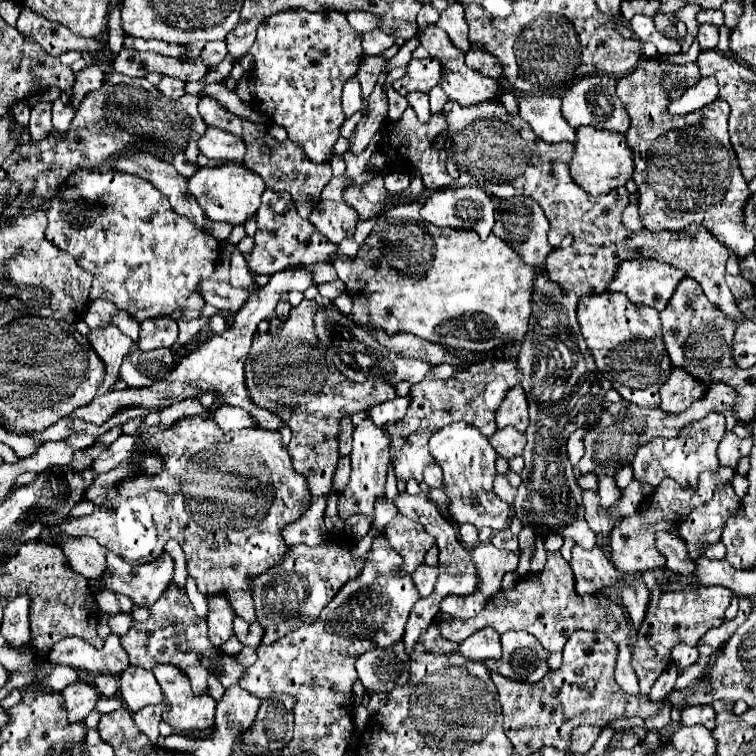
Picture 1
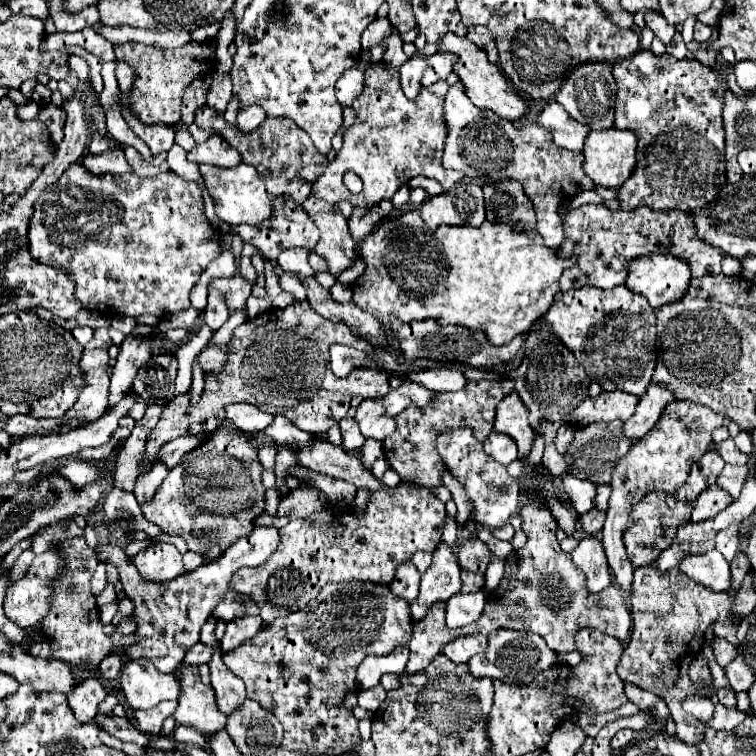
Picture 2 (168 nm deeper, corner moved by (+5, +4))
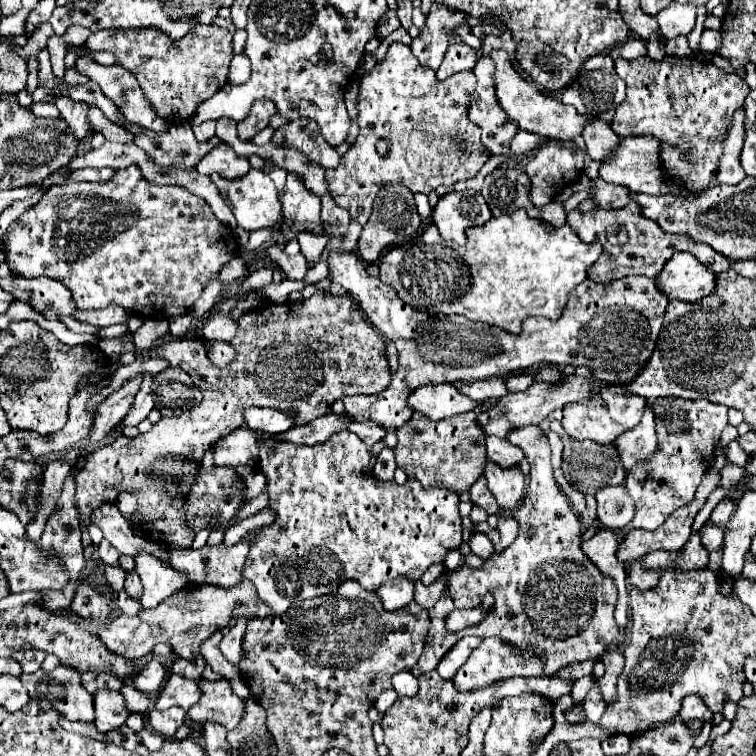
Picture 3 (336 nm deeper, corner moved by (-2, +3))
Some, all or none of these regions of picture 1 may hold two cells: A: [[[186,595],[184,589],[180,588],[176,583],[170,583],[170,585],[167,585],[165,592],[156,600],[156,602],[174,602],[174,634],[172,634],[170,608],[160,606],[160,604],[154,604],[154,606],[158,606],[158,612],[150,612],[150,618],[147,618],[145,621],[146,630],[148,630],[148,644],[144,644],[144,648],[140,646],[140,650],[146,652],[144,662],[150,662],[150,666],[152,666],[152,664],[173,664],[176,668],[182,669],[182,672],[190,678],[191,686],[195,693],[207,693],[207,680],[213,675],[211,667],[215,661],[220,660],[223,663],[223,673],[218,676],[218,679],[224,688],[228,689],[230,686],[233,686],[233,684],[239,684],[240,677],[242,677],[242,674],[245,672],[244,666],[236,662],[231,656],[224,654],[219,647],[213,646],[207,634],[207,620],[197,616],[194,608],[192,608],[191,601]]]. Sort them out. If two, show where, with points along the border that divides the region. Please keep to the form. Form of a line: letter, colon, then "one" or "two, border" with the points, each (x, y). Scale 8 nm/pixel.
A: one

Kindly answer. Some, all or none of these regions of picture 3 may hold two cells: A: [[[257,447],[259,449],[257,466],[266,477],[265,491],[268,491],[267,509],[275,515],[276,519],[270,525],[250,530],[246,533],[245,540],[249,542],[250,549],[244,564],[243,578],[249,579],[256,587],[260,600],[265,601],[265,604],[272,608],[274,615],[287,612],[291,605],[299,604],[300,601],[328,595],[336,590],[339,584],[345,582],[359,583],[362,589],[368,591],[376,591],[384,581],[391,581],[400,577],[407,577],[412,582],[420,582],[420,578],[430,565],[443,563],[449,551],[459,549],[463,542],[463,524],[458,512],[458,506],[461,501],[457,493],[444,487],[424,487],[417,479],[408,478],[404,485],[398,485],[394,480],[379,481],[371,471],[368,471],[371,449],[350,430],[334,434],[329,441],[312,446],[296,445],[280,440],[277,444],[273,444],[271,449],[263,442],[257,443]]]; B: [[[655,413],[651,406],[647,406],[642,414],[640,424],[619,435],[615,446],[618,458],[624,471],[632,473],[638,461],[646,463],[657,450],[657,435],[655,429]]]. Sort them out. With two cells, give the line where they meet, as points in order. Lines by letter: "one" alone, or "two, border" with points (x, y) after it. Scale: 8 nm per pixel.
A: one
B: one

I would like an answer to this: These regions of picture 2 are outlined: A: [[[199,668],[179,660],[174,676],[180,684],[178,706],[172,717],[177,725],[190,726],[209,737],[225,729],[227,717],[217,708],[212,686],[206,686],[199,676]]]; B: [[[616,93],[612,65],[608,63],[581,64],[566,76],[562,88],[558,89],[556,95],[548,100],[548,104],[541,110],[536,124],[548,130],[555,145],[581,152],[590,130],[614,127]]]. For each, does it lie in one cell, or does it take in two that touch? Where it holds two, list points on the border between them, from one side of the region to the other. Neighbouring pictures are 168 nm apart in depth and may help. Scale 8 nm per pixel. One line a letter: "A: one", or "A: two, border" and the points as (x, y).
A: one
B: two, border (553, 97), (571, 116), (590, 129)

